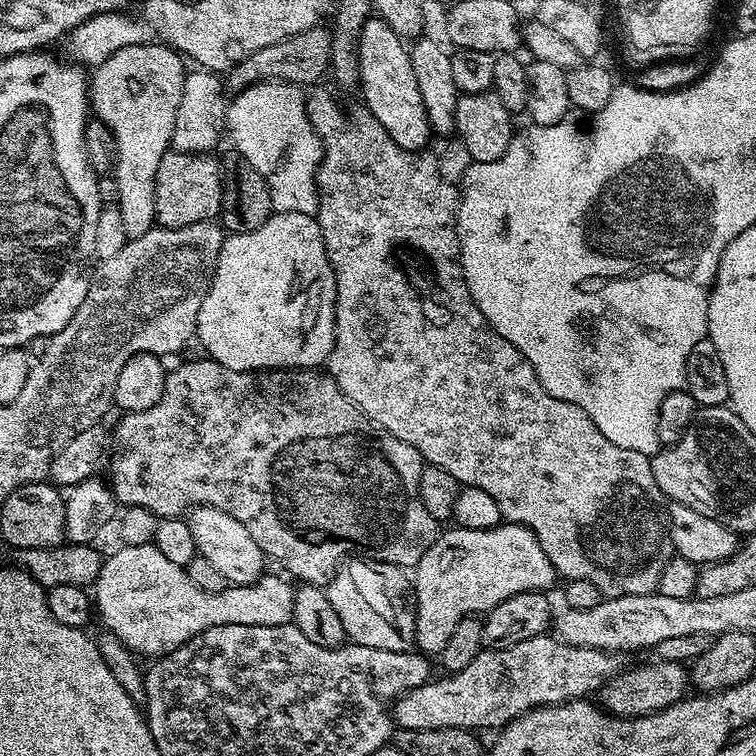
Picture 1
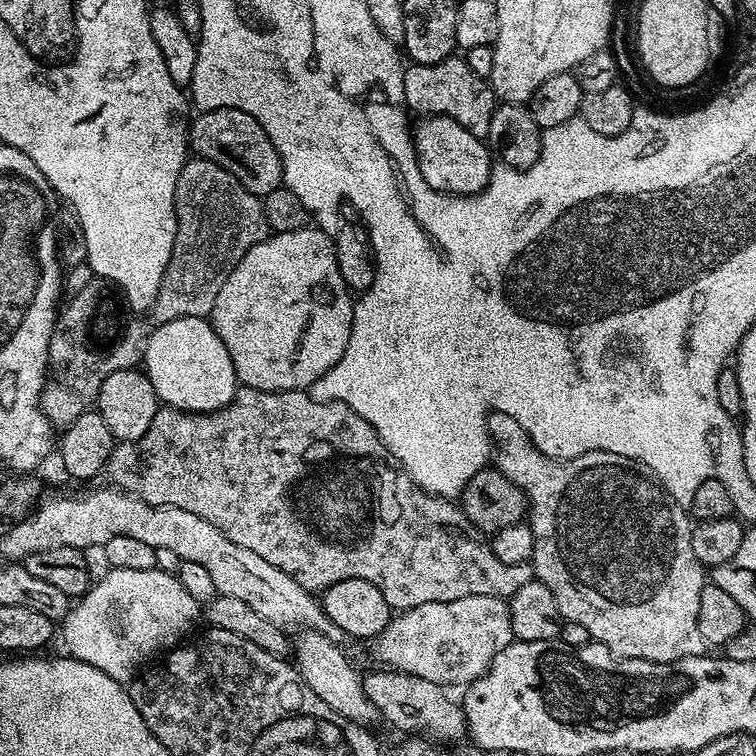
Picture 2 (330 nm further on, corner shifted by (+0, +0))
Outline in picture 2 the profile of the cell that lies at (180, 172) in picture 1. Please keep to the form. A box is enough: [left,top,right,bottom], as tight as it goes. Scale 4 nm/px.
[190,108,284,198]

